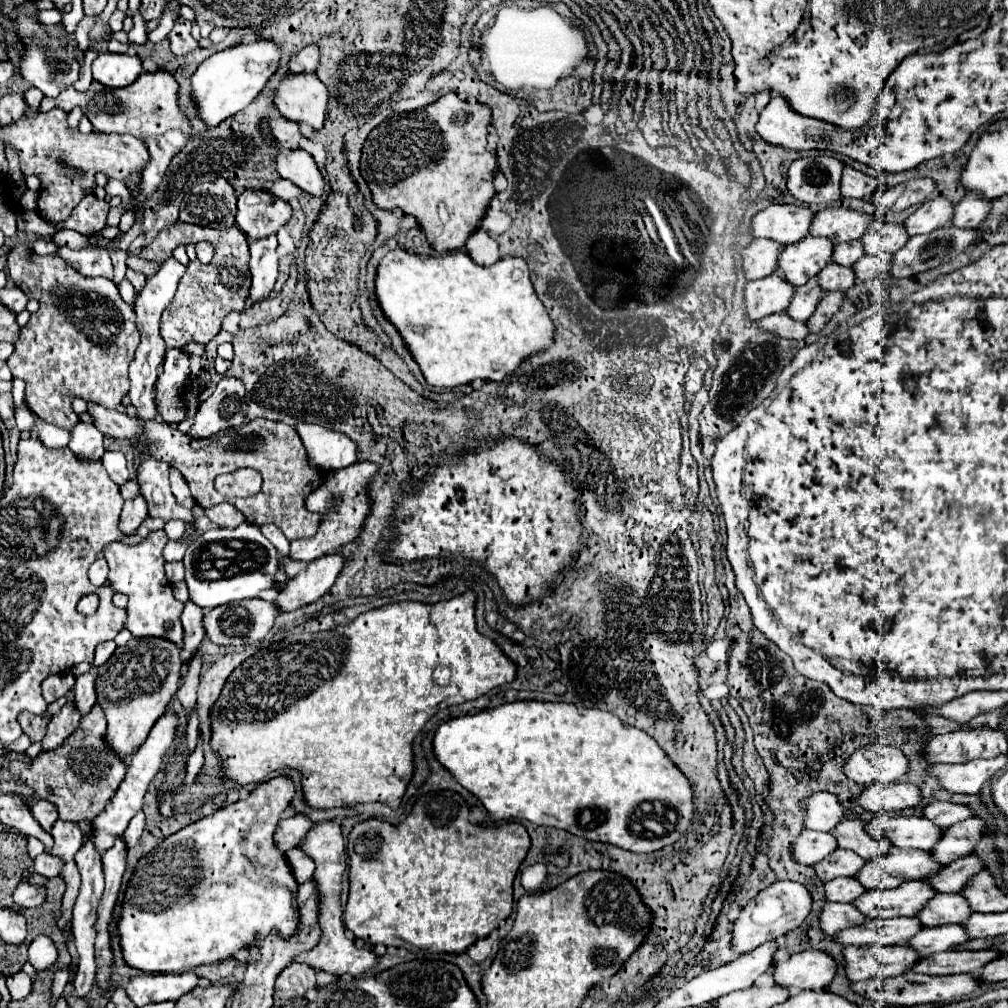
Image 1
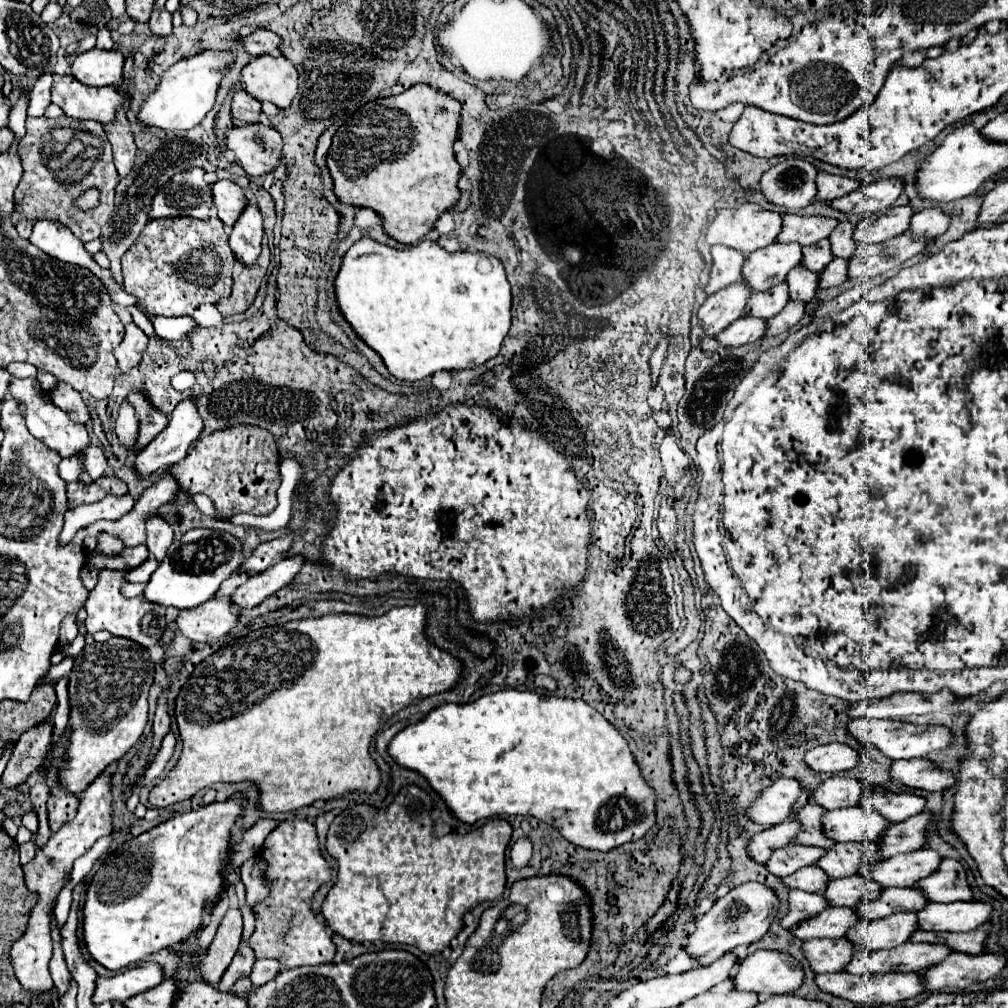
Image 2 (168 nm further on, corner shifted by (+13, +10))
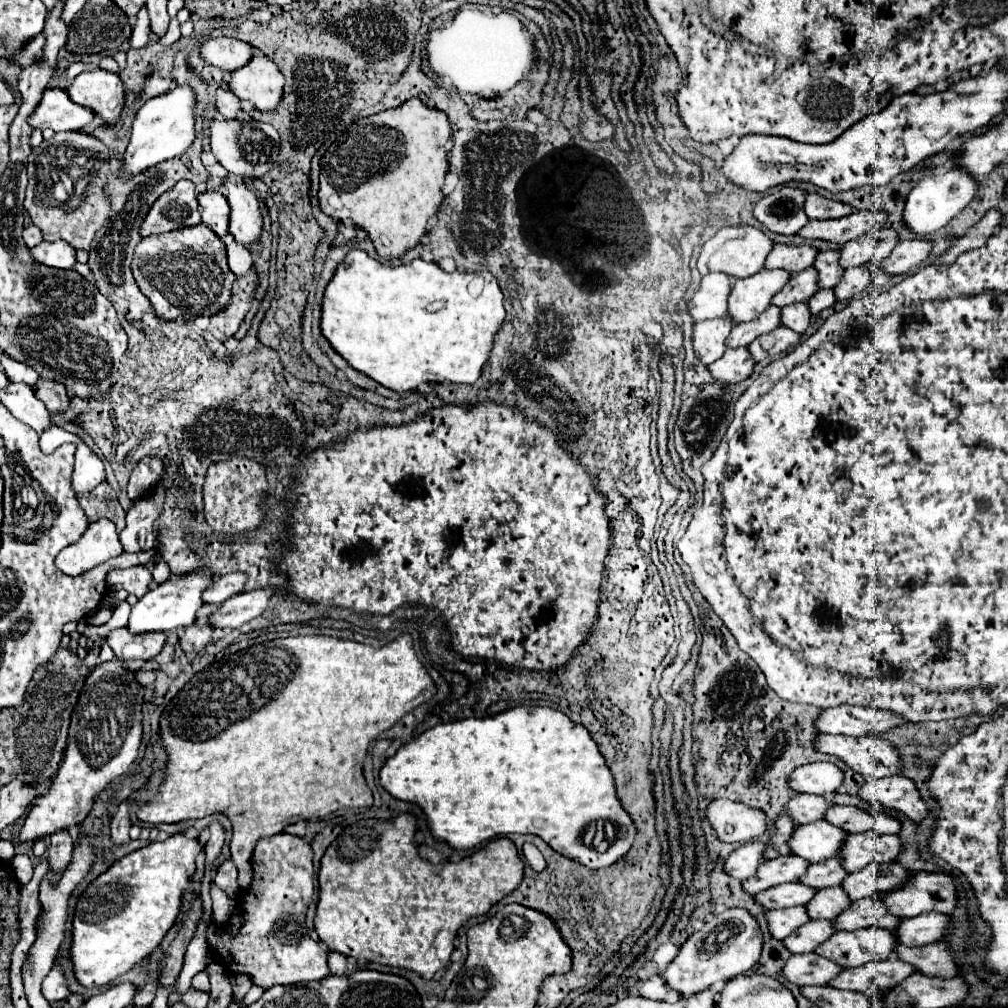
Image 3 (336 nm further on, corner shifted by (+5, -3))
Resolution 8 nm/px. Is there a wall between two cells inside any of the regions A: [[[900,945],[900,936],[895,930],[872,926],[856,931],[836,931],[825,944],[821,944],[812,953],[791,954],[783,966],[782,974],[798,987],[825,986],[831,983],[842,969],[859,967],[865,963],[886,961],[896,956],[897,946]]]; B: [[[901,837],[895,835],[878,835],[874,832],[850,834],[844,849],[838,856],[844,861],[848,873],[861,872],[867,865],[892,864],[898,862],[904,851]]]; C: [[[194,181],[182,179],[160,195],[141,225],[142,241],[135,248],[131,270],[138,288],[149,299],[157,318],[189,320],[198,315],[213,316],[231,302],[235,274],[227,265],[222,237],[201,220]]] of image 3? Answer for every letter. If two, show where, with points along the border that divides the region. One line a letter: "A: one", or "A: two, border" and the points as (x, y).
A: two, border (814, 952), (831, 958), (844, 967)
B: one
C: two, border (202, 222), (192, 226), (183, 226), (174, 230), (151, 234), (143, 238)

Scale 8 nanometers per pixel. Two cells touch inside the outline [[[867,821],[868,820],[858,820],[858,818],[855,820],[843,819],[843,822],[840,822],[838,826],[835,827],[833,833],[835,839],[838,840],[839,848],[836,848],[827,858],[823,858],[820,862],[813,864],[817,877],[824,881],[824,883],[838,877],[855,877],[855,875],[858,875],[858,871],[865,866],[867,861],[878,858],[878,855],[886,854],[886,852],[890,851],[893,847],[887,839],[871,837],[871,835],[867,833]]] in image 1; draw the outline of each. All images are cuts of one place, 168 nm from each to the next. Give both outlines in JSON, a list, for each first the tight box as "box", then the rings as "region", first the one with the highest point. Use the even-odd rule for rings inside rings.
[{"box":[833,819,893,859],"region":[[[843,819],[833,830],[835,839],[838,840],[838,847],[852,850],[859,857],[870,859],[878,858],[878,855],[886,854],[893,847],[887,839],[871,837],[867,833],[868,820]]]},{"box":[813,848,866,883],"region":[[[836,848],[827,858],[814,863],[813,868],[817,877],[826,883],[838,877],[855,877],[866,863],[865,858],[852,850]]]}]

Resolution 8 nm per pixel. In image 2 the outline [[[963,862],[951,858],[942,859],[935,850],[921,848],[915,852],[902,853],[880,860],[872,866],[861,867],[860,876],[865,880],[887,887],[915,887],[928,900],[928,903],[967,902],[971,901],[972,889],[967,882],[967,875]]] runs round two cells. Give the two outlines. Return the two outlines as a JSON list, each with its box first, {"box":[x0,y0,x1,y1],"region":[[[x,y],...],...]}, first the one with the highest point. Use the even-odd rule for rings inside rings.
[{"box":[860,848,941,887],"region":[[[921,848],[915,852],[902,853],[880,860],[872,866],[861,867],[860,876],[865,880],[887,887],[915,887],[925,876],[936,872],[941,855],[935,850]]]},{"box":[915,858,972,903],"region":[[[951,858],[941,859],[936,872],[925,876],[915,885],[928,903],[967,902],[971,901],[972,889],[967,882],[963,862]]]}]

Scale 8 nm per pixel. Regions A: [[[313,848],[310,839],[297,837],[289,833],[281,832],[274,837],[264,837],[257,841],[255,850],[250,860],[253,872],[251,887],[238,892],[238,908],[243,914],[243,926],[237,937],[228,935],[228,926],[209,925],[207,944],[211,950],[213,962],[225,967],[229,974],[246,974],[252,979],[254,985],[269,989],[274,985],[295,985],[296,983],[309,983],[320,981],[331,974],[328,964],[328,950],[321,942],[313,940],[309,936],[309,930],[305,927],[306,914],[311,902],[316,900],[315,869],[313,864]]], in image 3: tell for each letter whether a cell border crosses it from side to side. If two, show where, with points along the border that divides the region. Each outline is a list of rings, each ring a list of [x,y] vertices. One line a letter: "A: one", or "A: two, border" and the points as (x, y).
A: one

